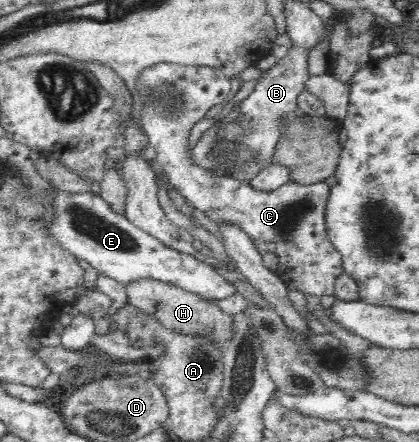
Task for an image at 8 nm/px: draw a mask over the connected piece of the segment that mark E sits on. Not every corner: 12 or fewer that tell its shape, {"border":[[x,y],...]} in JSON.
{"border":[[57,188],[53,236],[124,286],[217,303],[212,261],[161,243],[99,195]]}

